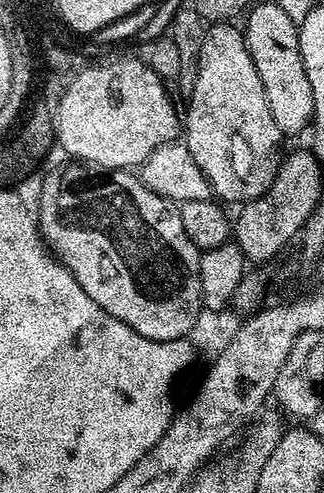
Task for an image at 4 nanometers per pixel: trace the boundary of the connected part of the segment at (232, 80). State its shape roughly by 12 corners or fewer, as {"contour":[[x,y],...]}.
{"contour":[[214,22],[184,108],[211,193],[260,200],[284,157],[241,27]]}

